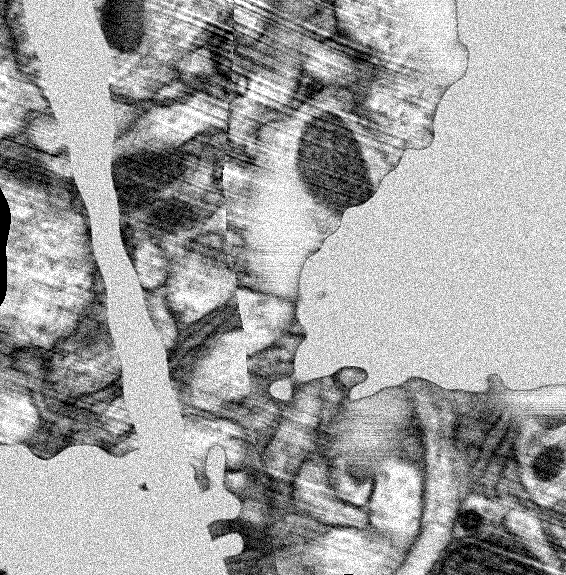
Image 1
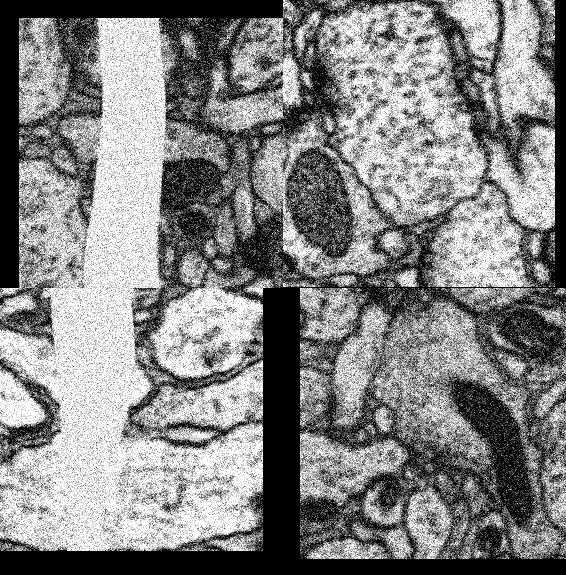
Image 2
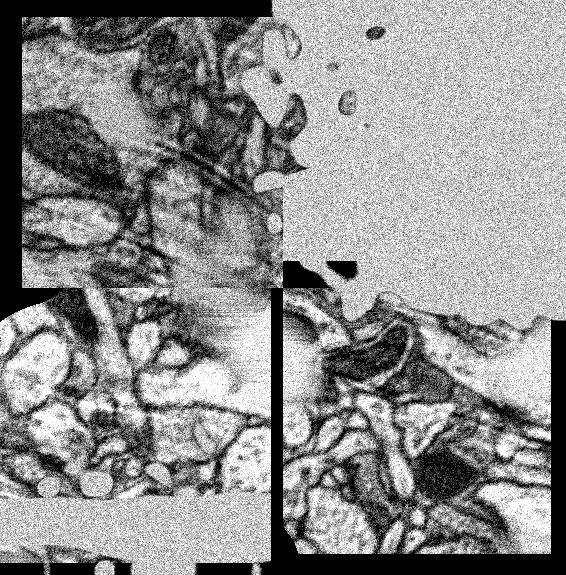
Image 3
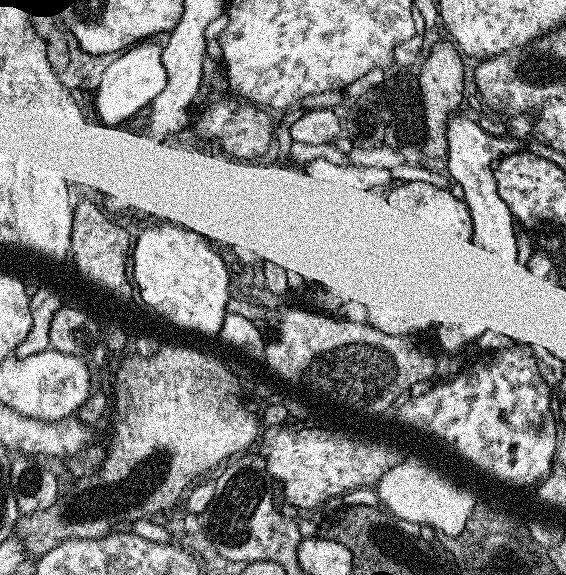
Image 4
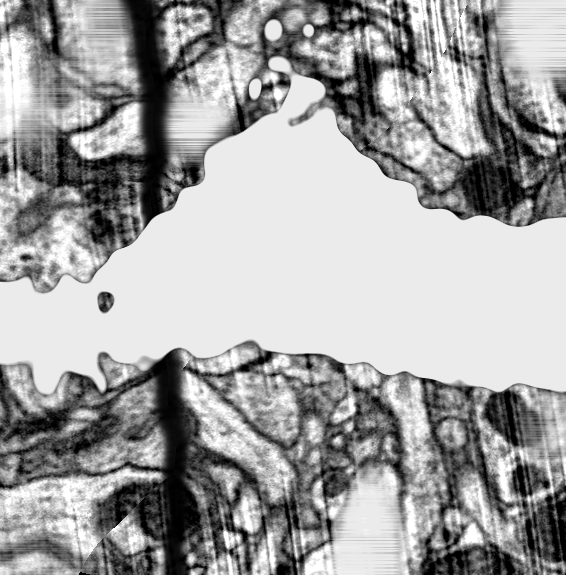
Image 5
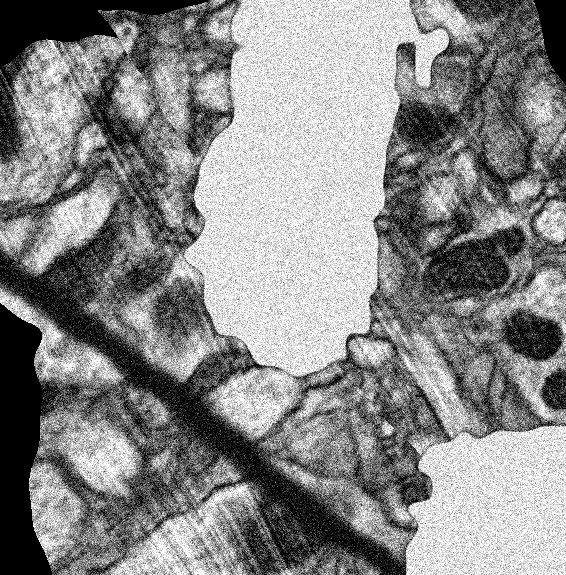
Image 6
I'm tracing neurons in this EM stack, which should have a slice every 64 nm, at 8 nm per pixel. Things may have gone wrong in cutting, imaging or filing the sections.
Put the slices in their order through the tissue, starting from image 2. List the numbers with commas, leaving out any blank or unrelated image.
2, 4, 1, 6, 5, 3

